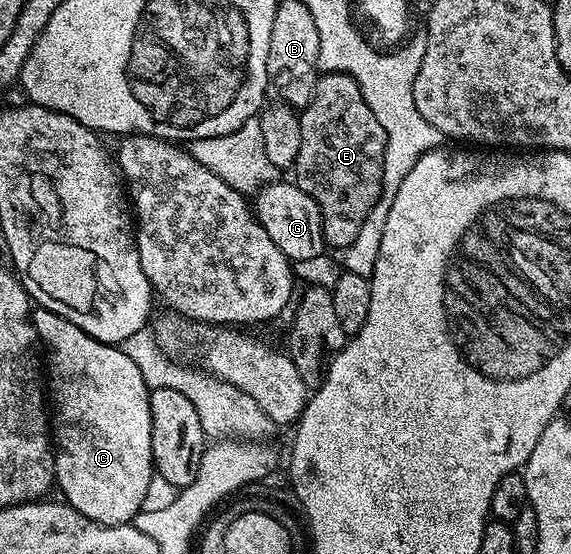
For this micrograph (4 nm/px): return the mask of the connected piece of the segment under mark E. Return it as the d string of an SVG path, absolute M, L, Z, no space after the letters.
M324 72L315 84L311 102L299 113L301 123L301 151L293 166L294 184L312 197L321 211L323 220L323 244L328 250L342 251L353 243L353 238L361 231L366 217L371 214L383 186L383 160L387 150L387 133L377 123L377 115L369 111L365 95L353 78L344 73Z

